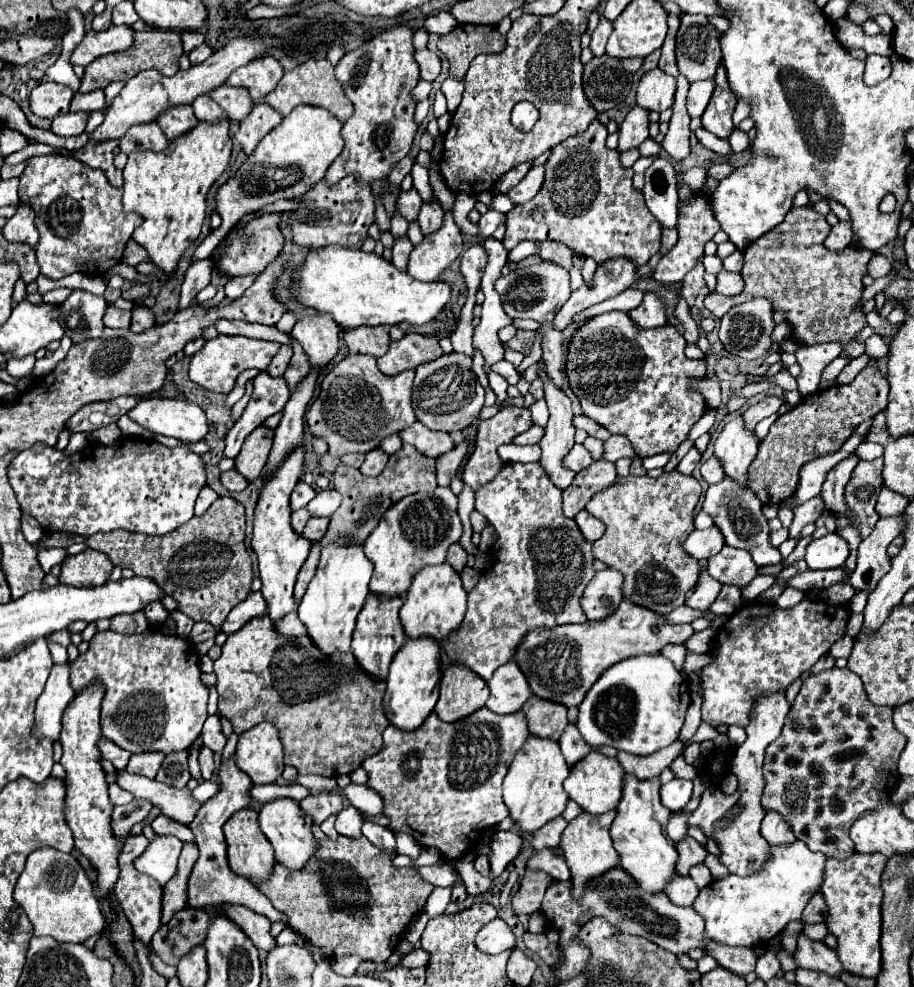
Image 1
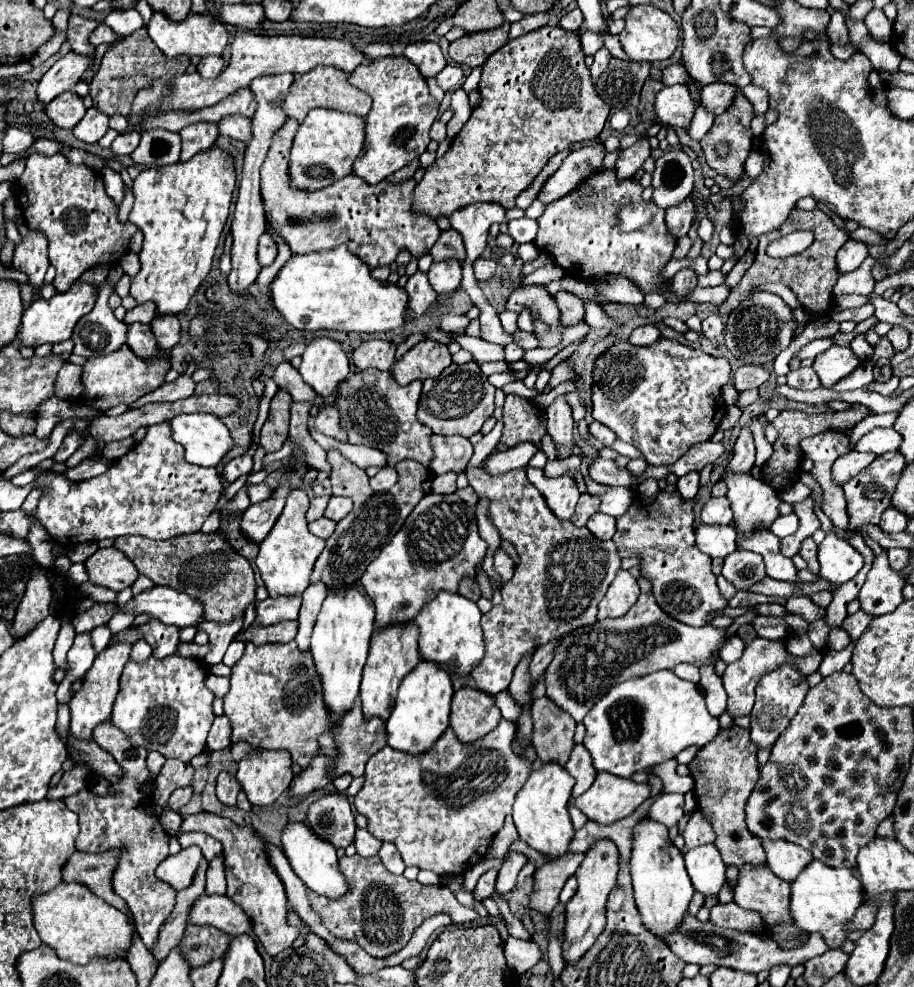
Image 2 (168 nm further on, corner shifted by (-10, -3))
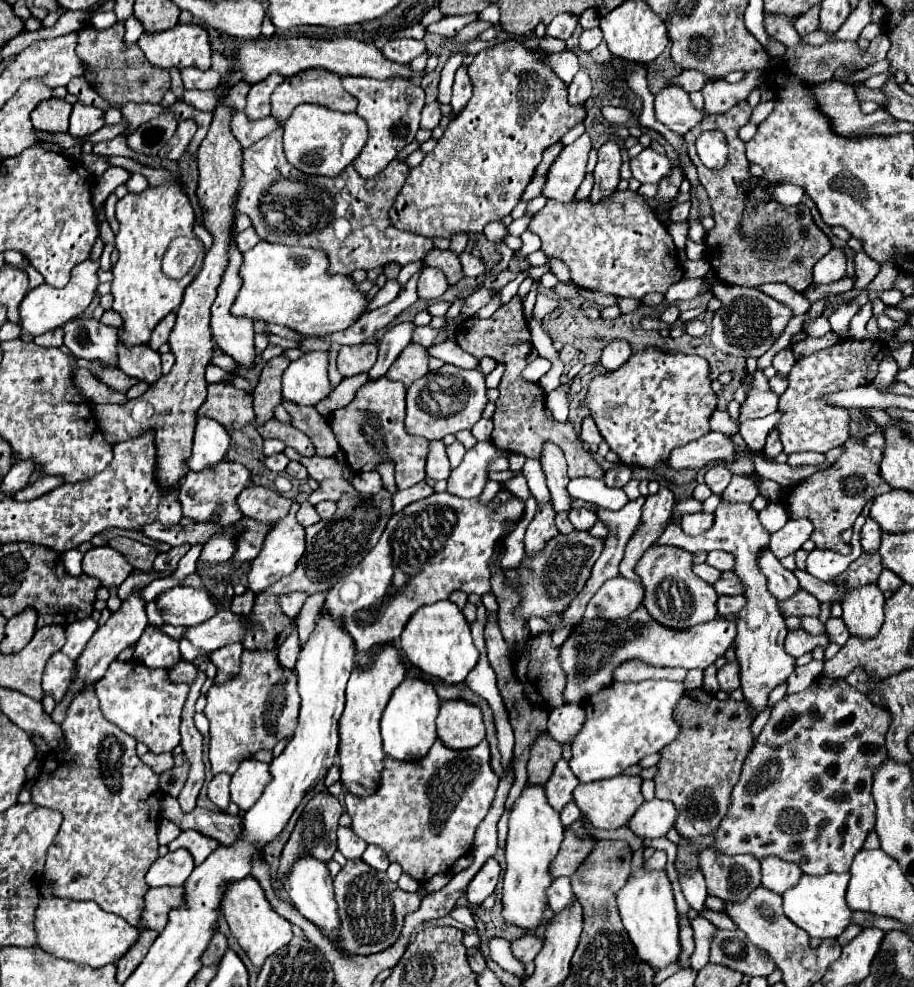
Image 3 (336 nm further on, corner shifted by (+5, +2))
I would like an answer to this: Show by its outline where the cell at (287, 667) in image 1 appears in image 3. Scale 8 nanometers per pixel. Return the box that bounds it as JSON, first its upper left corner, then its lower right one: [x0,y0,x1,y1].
[203,651,299,773]

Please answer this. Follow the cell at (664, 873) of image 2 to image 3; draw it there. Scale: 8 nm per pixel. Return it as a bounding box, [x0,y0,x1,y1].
[617,869,681,971]

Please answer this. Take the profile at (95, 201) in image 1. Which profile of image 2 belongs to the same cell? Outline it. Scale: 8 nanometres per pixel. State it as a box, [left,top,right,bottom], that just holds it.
[14,154,138,292]

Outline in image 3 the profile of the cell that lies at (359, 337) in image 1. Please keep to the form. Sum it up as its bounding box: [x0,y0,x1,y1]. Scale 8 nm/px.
[337,343,377,377]

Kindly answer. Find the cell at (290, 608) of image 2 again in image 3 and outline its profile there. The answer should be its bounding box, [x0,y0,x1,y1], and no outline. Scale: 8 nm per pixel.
[281,593,307,617]

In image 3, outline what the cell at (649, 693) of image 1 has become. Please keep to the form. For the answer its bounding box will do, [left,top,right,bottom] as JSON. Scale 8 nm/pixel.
[571,681,685,783]

